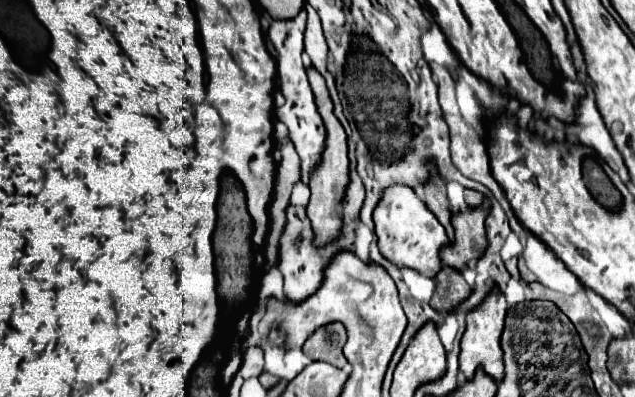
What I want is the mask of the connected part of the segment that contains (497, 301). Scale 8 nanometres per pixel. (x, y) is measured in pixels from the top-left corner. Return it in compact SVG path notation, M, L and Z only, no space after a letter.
M493 289L475 311L467 313L467 329L461 339L461 355L459 355L459 369L465 375L465 379L471 381L477 369L491 375L495 381L503 379L503 349L499 345L499 337L503 333L503 321L505 321L507 309L509 305L503 293L499 289Z

